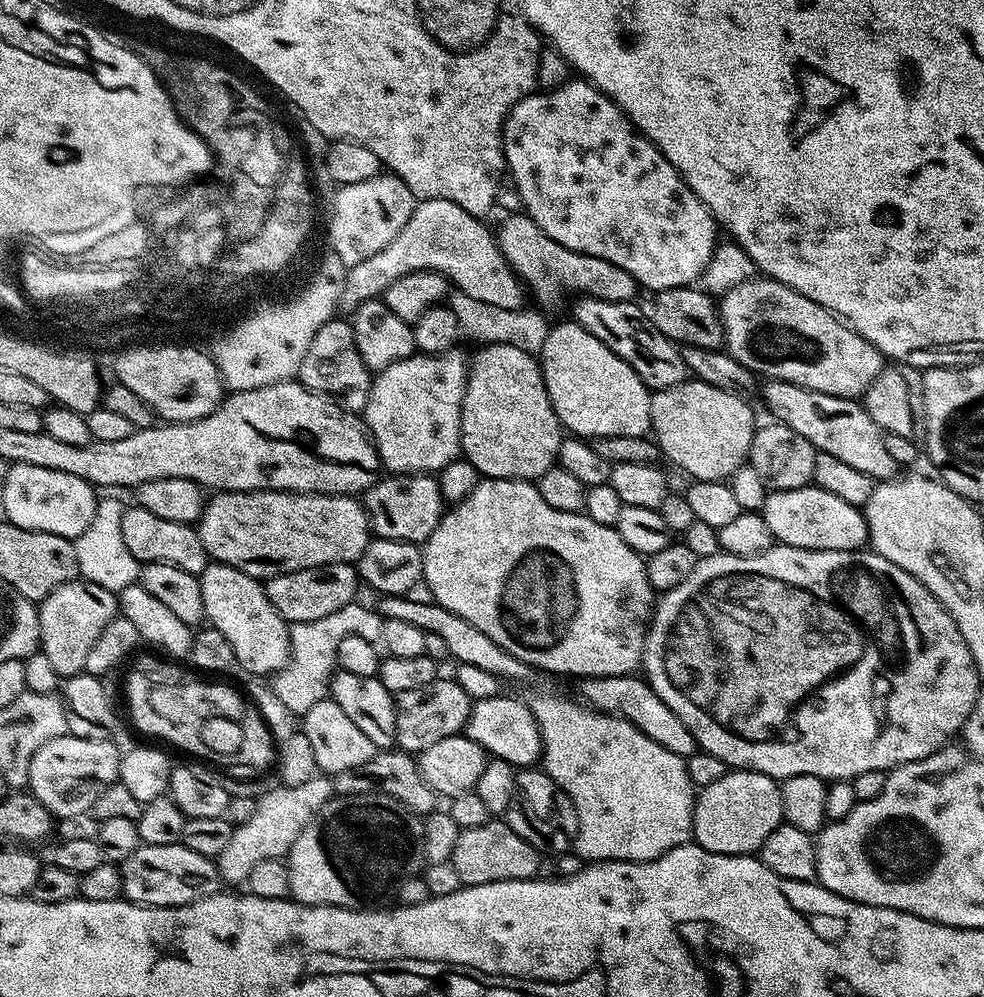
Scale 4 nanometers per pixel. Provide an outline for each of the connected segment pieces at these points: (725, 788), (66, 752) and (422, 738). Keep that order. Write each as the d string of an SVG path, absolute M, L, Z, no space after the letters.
M729 771L728 775L714 782L714 786L706 786L697 796L692 812L692 830L695 843L701 844L707 852L727 856L755 853L784 819L780 784L761 772Z
M71 734L62 738L50 738L50 742L46 742L46 746L38 746L38 750L34 750L34 758L30 758L30 766L26 773L27 791L34 798L38 798L38 802L42 802L42 806L46 806L46 810L50 810L53 817L80 816L83 812L85 815L91 809L94 798L98 798L98 794L106 790L106 786L117 783L122 752L121 749L116 749L114 741L112 738L78 738Z
M438 678L421 689L402 691L396 701L396 744L401 751L413 754L424 752L442 738L461 733L472 705L469 696L452 678Z

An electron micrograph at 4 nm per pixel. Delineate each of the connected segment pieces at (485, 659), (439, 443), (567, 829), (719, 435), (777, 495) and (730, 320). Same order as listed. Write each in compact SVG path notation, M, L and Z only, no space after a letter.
M407 594L402 596L381 595L377 600L380 601L375 601L374 607L385 620L399 618L401 622L410 622L412 625L418 626L423 632L438 634L442 637L442 642L446 642L449 657L456 664L479 666L481 670L487 670L490 674L499 676L501 681L504 682L508 682L508 680L528 680L531 676L534 676L534 669L529 664L514 658L514 654L502 650L502 646L498 646L498 642L494 642L494 638L482 634L482 630L478 630L478 626L470 626L470 622L466 622L466 618L458 618L458 614L446 610L440 604L435 602L410 602Z
M457 346L436 356L417 354L375 373L368 401L362 409L362 419L380 455L380 463L389 473L398 476L415 472L438 474L451 460L461 455L460 415L470 363L469 353L462 349Z
M543 770L517 771L514 798L510 798L506 822L514 834L526 838L526 842L542 854L569 851L578 834L578 814L570 798Z
M686 378L680 384L669 388L661 388L651 393L652 427L654 437L663 459L677 464L693 481L722 480L727 481L734 470L748 460L748 451L752 445L752 435L756 433L758 421L752 417L749 401L743 396L726 394L726 390L718 390L718 386L710 386L695 378Z
M815 486L785 492L769 491L762 515L773 537L779 543L795 548L855 552L868 544L868 523L863 511Z
M753 278L719 297L724 348L757 377L785 380L847 400L863 397L886 366L886 357L839 316L771 278Z

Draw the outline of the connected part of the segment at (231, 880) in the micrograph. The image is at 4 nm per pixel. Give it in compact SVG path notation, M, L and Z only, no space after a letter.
M317 774L313 780L302 786L283 786L258 799L254 818L250 818L250 822L245 824L235 825L226 850L222 850L222 854L215 857L221 881L225 885L247 885L250 870L254 870L258 862L287 857L298 834L306 830L306 826L316 817L318 810L322 810L322 806L326 806L326 802L333 799L333 796L331 779L327 775Z

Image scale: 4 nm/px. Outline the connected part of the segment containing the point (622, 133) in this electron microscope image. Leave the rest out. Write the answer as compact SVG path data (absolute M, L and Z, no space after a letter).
M583 78L575 79L569 84L560 84L557 88L550 89L549 92L537 90L530 96L524 96L508 111L502 137L504 163L510 173L511 183L515 184L520 192L524 203L523 211L546 235L554 238L554 242L575 252L590 254L594 258L606 258L606 262L614 262L614 266L622 266L622 270L626 270L626 274L633 276L641 289L652 288L653 293L658 293L665 292L667 288L686 288L695 285L706 270L718 243L716 220L707 206L694 194L694 190L690 190L688 183L680 177L678 170L674 170L674 166L670 166L668 159L628 121L628 115L606 93L599 92L593 84Z

